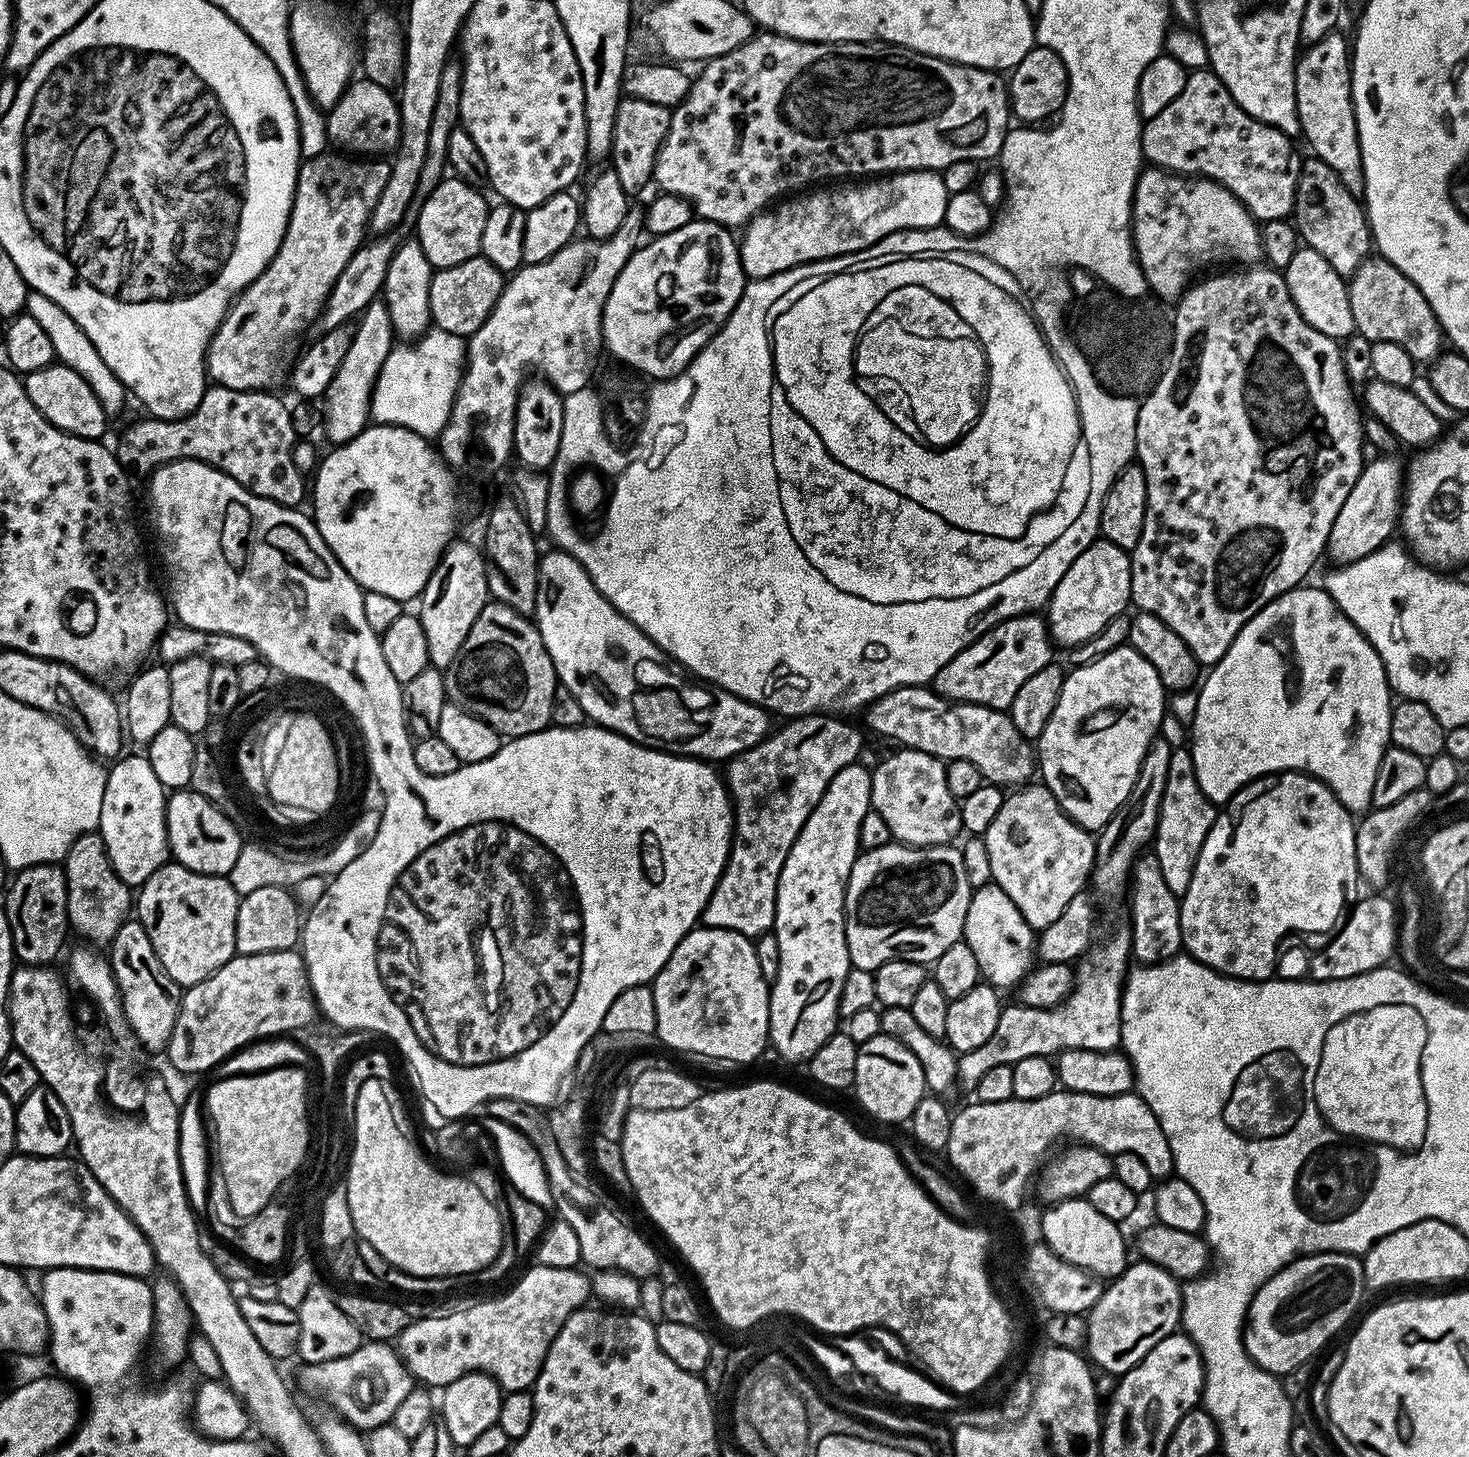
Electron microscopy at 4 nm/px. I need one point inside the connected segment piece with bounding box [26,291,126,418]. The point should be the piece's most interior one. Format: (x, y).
(72, 347)

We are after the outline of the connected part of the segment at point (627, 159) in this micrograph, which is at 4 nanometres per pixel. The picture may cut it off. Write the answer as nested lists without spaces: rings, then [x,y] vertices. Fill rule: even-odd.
[[[624,96],[614,118],[614,142],[610,157],[610,170],[618,174],[622,190],[629,194],[638,194],[642,186],[653,183],[652,171],[656,165],[656,155],[670,130],[672,113],[666,106],[654,102],[642,102],[642,98]]]

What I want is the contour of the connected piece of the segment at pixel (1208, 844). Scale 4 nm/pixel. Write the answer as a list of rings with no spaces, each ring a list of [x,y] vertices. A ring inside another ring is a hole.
[[[1275,772],[1272,776],[1254,780],[1242,790],[1235,792],[1231,800],[1217,811],[1214,826],[1210,826],[1210,834],[1206,834],[1206,842],[1202,842],[1202,850],[1198,850],[1194,878],[1190,878],[1190,886],[1186,886],[1186,894],[1180,897],[1183,951],[1198,962],[1210,966],[1210,970],[1220,972],[1223,976],[1233,976],[1235,980],[1259,982],[1273,979],[1276,957],[1281,947],[1280,939],[1287,932],[1329,931],[1328,933],[1331,933],[1341,923],[1350,904],[1348,895],[1355,890],[1356,884],[1358,885],[1356,826],[1357,821],[1353,813],[1349,812],[1346,806],[1342,806],[1342,802],[1338,802],[1332,791],[1322,781],[1315,780],[1313,776],[1307,776],[1304,772]]]

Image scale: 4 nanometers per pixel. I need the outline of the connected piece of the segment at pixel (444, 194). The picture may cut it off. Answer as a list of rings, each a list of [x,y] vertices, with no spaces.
[[[445,178],[423,197],[424,205],[416,216],[414,238],[422,246],[433,269],[458,266],[481,255],[482,229],[486,226],[490,207],[490,200],[482,193],[480,188],[470,186],[465,180]]]

